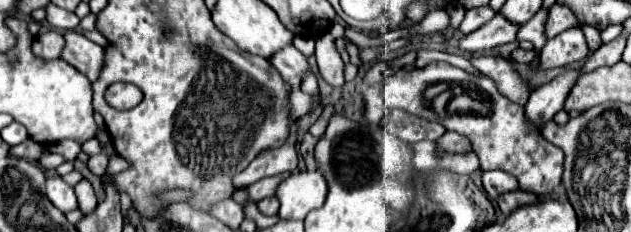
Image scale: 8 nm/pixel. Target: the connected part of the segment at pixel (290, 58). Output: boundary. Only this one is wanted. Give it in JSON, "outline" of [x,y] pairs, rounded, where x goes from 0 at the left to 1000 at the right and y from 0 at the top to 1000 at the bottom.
{"outline":[[[452,194],[448,211],[442,211],[442,228],[429,237],[426,263],[433,272],[436,297],[442,297],[448,341],[471,392],[474,349],[477,349],[477,315],[490,289],[487,246],[480,228],[474,228],[464,194]]]}

